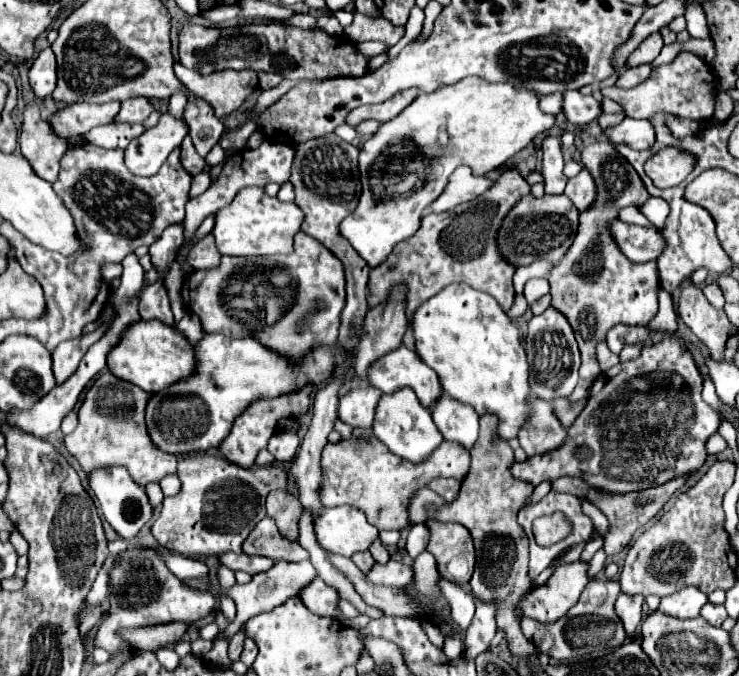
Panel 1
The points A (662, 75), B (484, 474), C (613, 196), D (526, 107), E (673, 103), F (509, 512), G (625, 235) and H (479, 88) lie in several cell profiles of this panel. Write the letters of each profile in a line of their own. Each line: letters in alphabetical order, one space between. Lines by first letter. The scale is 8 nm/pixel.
A E
B F
C
D H
G

